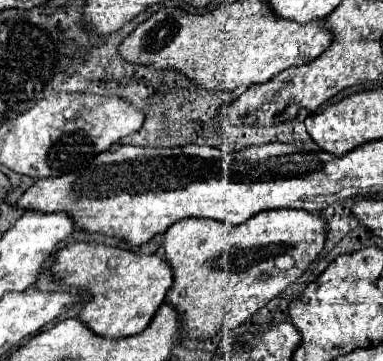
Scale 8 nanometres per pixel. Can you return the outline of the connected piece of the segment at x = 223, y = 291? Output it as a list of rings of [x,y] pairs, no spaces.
[[[279,209],[279,211],[265,211],[263,215],[255,215],[255,217],[251,217],[247,223],[241,223],[241,225],[227,225],[227,223],[219,223],[219,221],[213,221],[213,219],[181,219],[181,221],[177,221],[177,223],[173,223],[167,231],[165,231],[165,235],[163,235],[163,243],[161,243],[161,249],[159,251],[163,251],[163,259],[171,265],[171,271],[173,271],[173,285],[171,285],[171,289],[167,291],[167,295],[165,295],[165,301],[177,311],[177,315],[179,315],[179,325],[181,325],[181,337],[183,339],[197,339],[197,341],[203,341],[203,339],[211,339],[213,335],[217,335],[219,331],[221,331],[221,327],[223,327],[223,321],[229,317],[229,319],[233,319],[233,323],[235,325],[241,325],[245,319],[249,319],[255,311],[259,311],[263,305],[267,305],[275,295],[279,295],[281,291],[285,291],[287,287],[289,287],[289,283],[295,283],[299,277],[301,277],[301,273],[313,263],[313,259],[321,253],[321,249],[323,249],[323,243],[325,243],[325,235],[327,235],[327,231],[325,231],[325,221],[323,221],[323,217],[319,215],[319,213],[315,213],[315,215],[307,215],[307,211],[283,211],[283,209]]]

